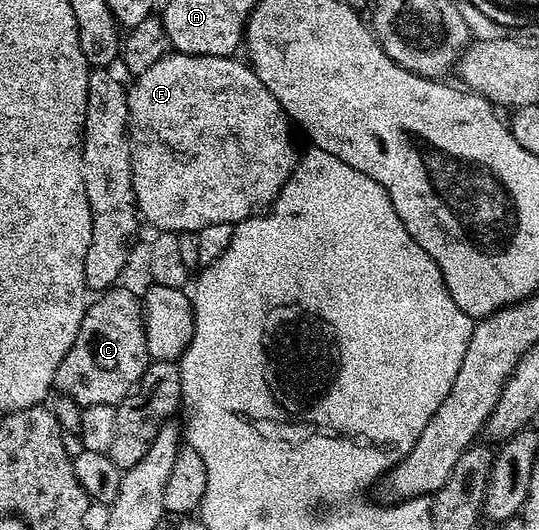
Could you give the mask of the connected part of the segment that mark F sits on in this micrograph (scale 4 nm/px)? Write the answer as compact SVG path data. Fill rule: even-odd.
M174 52L160 58L156 66L148 66L144 74L134 76L132 82L134 85L129 85L126 94L130 138L130 182L134 190L137 211L145 223L147 220L158 232L197 234L204 226L212 226L216 222L236 225L255 215L259 210L269 209L285 186L286 179L290 177L293 168L289 163L289 156L296 151L296 145L290 141L292 124L286 112L280 106L280 102L272 98L272 94L266 89L264 82L260 82L260 78L249 63L242 61L241 64L234 56L189 56L183 52Z

